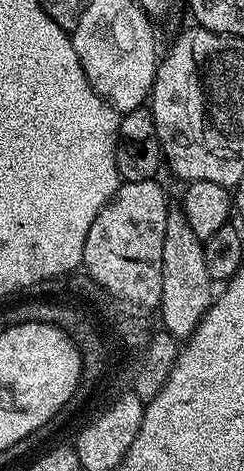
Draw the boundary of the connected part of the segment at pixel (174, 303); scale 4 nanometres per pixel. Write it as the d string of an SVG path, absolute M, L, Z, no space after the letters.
M168 209L165 216L165 244L161 244L161 300L157 310L158 313L163 313L163 322L167 325L164 326L166 333L172 334L177 340L190 338L213 301L213 283L209 276L209 268L205 268L203 244L204 239L199 238L197 232L193 232L193 228L189 228L182 209Z

